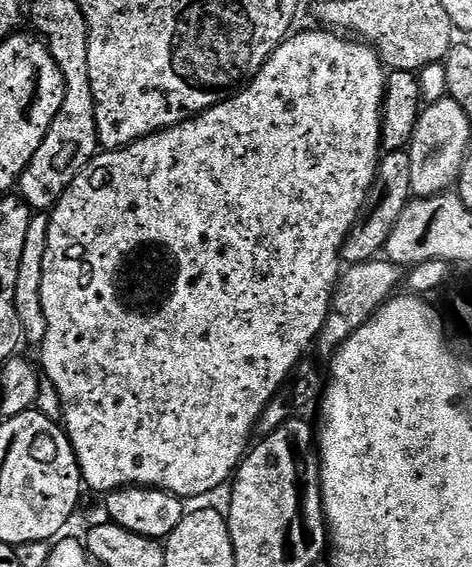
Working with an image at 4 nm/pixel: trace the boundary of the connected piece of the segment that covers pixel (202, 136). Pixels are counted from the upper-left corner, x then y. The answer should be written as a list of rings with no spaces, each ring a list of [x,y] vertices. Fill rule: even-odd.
[[[325,27],[316,28],[309,29],[306,33],[294,32],[286,37],[277,50],[266,59],[265,65],[253,76],[253,80],[227,100],[219,102],[218,105],[212,105],[210,109],[204,109],[201,113],[188,117],[186,121],[172,125],[169,129],[160,129],[158,133],[152,133],[143,139],[134,141],[131,146],[98,152],[93,160],[74,178],[49,213],[51,235],[47,235],[47,237],[51,237],[51,245],[46,247],[47,259],[43,263],[42,277],[42,307],[43,311],[49,309],[49,319],[47,321],[46,337],[39,344],[39,351],[41,351],[39,365],[44,376],[49,377],[54,383],[59,393],[59,399],[62,400],[63,428],[68,433],[69,442],[73,445],[73,450],[77,456],[77,462],[81,468],[82,482],[88,488],[90,485],[98,495],[104,495],[128,485],[147,485],[173,493],[176,497],[182,499],[190,499],[189,497],[201,497],[204,493],[219,488],[225,480],[226,484],[234,476],[237,466],[241,464],[250,448],[251,440],[249,441],[249,436],[252,433],[254,435],[258,428],[258,421],[263,415],[269,400],[277,396],[282,386],[290,380],[289,372],[293,368],[294,372],[302,364],[301,352],[309,344],[312,346],[318,340],[321,328],[328,319],[330,305],[333,302],[334,286],[343,272],[341,248],[351,231],[351,227],[360,217],[361,210],[365,208],[365,200],[369,198],[369,189],[373,185],[373,180],[377,177],[377,167],[380,165],[383,156],[381,124],[382,109],[385,105],[387,67],[382,63],[381,57],[374,51],[373,47],[365,44],[364,41],[350,39],[340,32],[330,31]],[[63,219],[71,221],[69,229],[73,229],[73,231],[71,231],[69,237],[73,237],[77,241],[75,245],[67,245],[67,249],[63,249],[63,245],[59,245],[59,239],[55,243],[55,239],[53,239],[55,235],[52,233],[52,231],[63,229],[63,227],[59,227],[59,221],[63,221]]]

